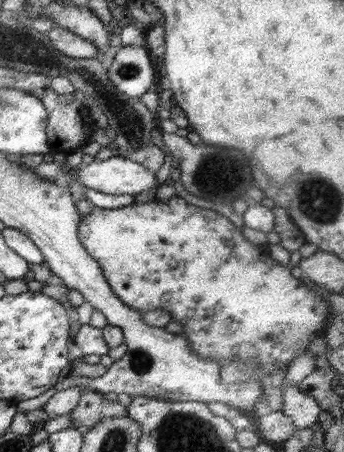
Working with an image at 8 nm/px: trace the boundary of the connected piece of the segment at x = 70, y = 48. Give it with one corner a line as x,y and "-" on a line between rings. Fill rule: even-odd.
57,26
47,31
46,35
52,47
66,57
88,60
90,57
98,55
98,50
96,50
96,46
92,42
81,39

